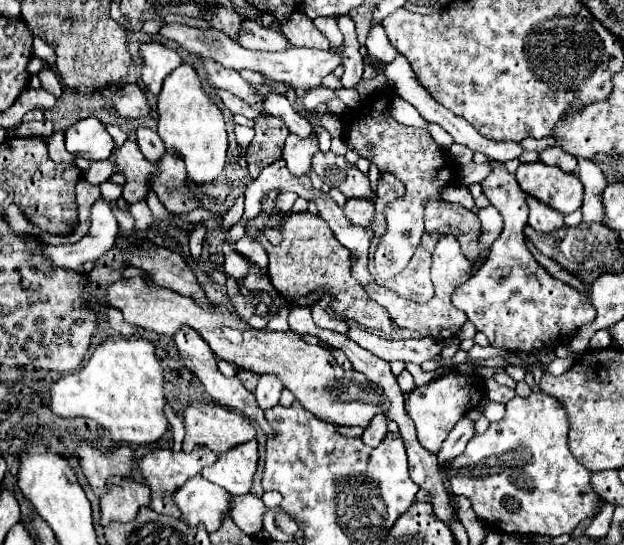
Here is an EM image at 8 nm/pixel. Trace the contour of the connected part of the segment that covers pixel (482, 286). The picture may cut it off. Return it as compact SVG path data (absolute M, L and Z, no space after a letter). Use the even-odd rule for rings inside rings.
M488 159L488 165L492 167L492 171L480 185L482 185L482 193L488 197L490 205L494 205L500 211L500 215L504 217L504 231L494 241L488 261L476 271L476 275L472 275L466 283L462 283L460 287L454 289L452 305L466 313L468 321L472 321L474 327L488 337L492 347L500 347L500 349L506 349L512 353L526 353L526 355L536 355L540 351L552 351L558 347L556 345L558 339L574 333L582 325L590 323L596 317L596 311L592 309L588 295L580 295L576 289L554 279L544 267L538 265L534 255L526 249L526 237L524 237L524 227L528 223L526 193L522 193L522 189L516 183L516 177L506 171L502 161Z

